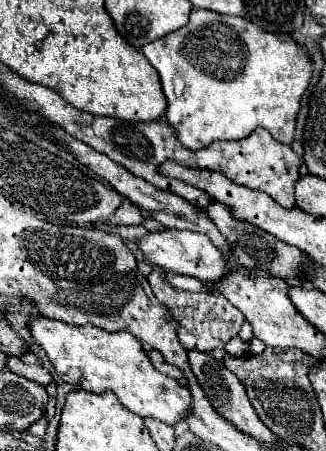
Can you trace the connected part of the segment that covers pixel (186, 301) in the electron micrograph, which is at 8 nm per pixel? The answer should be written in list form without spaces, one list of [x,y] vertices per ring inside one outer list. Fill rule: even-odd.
[[[155,268],[149,276],[149,286],[155,294],[155,298],[167,306],[167,310],[171,312],[173,320],[177,322],[177,332],[179,332],[179,342],[187,348],[187,350],[201,350],[201,352],[209,352],[213,348],[223,348],[231,338],[237,336],[241,324],[245,322],[245,316],[233,306],[229,304],[229,300],[225,300],[223,296],[217,294],[203,294],[203,292],[185,292],[185,290],[177,290],[173,288],[163,270]]]

